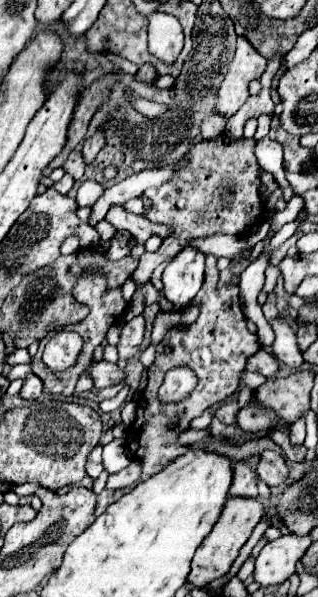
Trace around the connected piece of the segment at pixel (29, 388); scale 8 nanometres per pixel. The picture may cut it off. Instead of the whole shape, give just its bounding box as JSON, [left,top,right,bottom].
[19,374,43,400]

